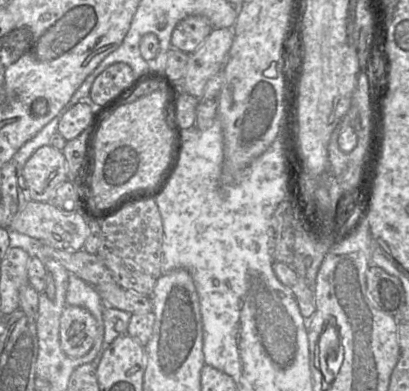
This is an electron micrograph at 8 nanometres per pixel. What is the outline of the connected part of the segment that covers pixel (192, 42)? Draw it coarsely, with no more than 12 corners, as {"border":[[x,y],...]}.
{"border":[[187,16],[174,28],[171,44],[192,53],[212,29],[205,17]]}

